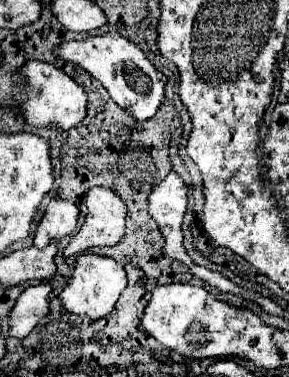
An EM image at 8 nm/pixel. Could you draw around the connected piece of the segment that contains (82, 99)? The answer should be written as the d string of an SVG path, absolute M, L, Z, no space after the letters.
M27 61L21 69L23 77L27 79L29 93L21 93L17 99L21 101L21 111L27 123L31 125L57 125L61 129L71 129L79 125L87 117L87 93L85 89L75 83L63 69L45 63L45 61Z

